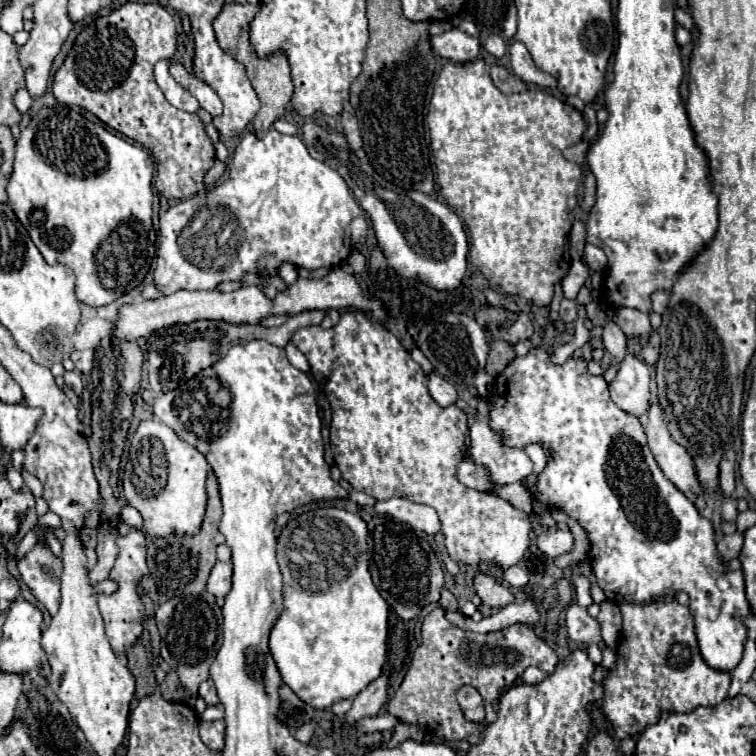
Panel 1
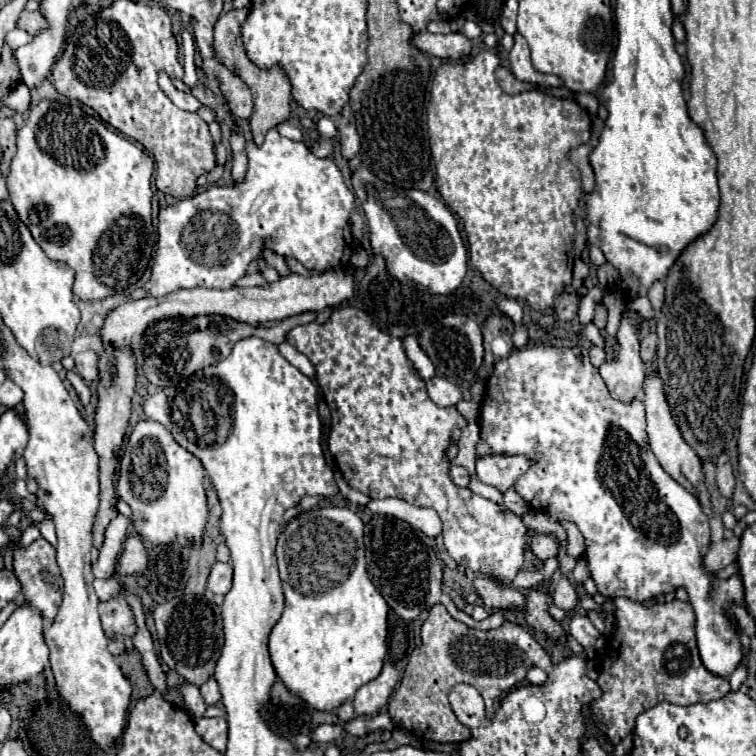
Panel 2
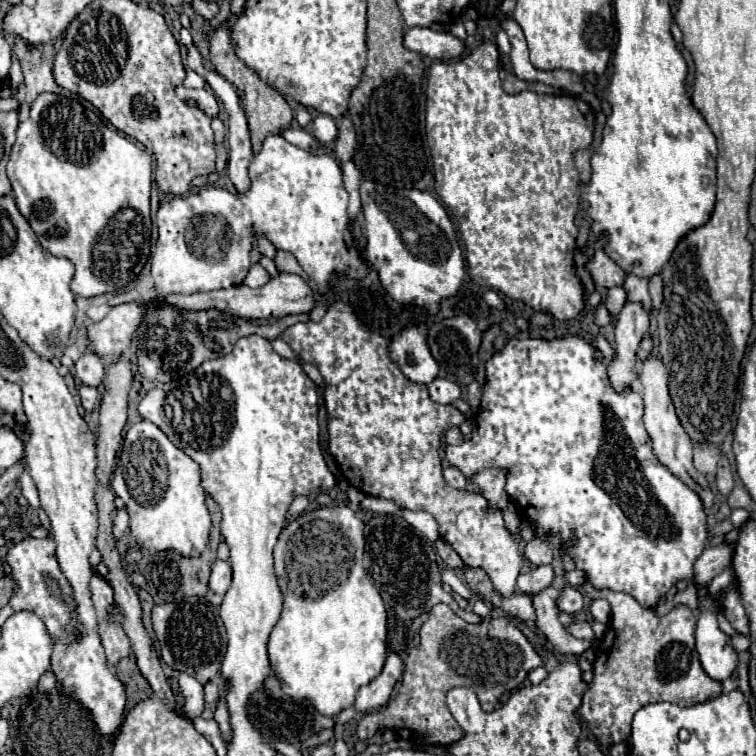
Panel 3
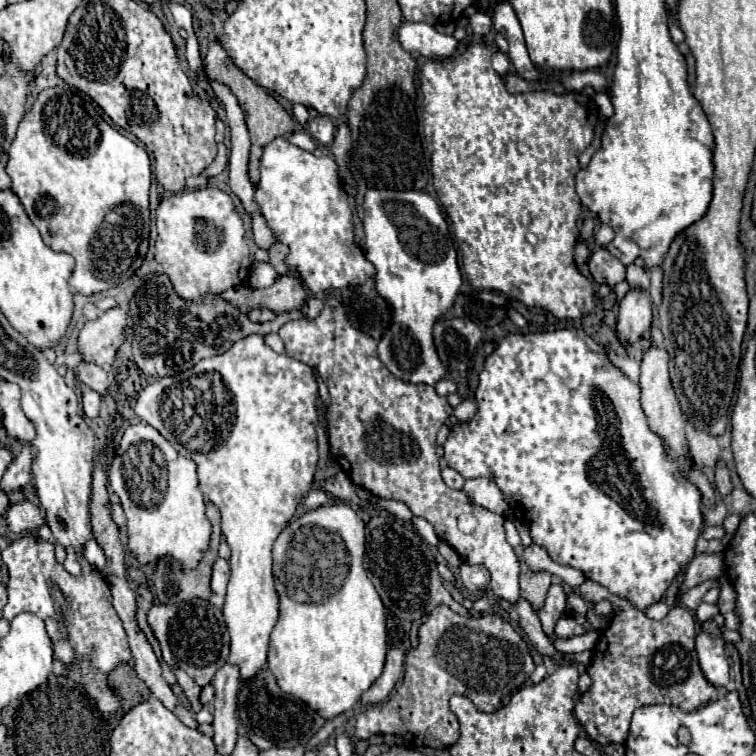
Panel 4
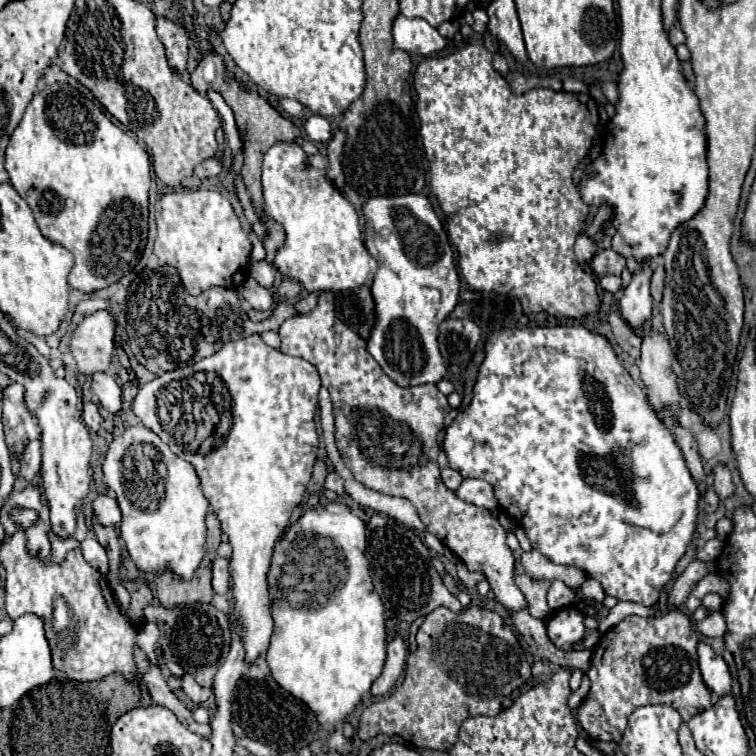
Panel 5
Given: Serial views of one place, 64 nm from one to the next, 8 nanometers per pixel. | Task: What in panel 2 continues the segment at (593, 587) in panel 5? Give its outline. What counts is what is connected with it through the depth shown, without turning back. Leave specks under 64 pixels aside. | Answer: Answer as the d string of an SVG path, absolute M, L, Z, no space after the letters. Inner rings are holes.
M620 598L614 604L618 608L618 636L614 632L612 642L610 638L606 640L598 678L602 696L592 702L592 712L612 744L632 734L636 718L658 702L692 706L720 700L730 692L728 678L708 672L700 660L694 636L696 618L690 602L640 604Z

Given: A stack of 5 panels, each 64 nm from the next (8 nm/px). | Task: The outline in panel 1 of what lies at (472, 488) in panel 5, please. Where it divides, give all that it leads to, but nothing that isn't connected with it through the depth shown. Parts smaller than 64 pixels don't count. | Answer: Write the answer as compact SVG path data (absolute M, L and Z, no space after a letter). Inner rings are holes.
M480 398L478 404L476 404L476 416L470 422L470 442L472 442L470 454L472 454L472 460L476 464L484 464L492 472L492 480L496 480L496 484L500 484L500 486L516 482L516 480L524 480L532 472L532 460L528 458L528 454L522 448L510 448L508 444L504 444L502 434L496 432L490 426L488 412L490 412L488 398Z

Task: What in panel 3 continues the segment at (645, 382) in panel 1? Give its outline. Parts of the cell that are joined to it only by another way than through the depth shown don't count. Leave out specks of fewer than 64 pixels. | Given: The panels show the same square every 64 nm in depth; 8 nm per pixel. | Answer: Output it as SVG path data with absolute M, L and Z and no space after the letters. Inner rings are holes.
M626 304L616 322L616 354L606 364L606 374L616 392L622 392L638 380L636 350L648 330L648 314L640 304Z

